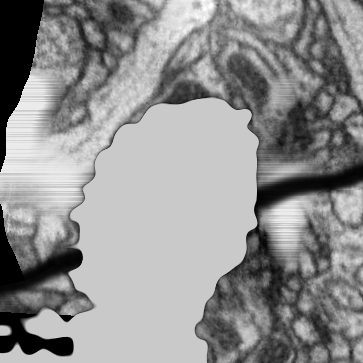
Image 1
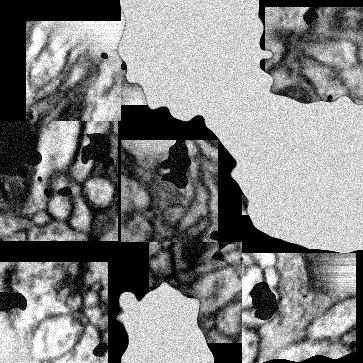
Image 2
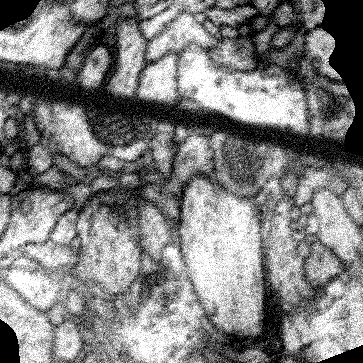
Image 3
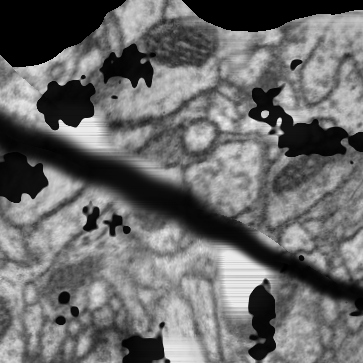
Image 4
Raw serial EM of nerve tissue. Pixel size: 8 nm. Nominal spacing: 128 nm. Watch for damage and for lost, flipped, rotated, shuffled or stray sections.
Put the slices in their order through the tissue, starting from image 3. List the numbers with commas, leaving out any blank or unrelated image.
3, 4, 2, 1

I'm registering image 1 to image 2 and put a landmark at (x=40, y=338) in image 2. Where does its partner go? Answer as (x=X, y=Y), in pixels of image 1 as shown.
(x=355, y=292)

